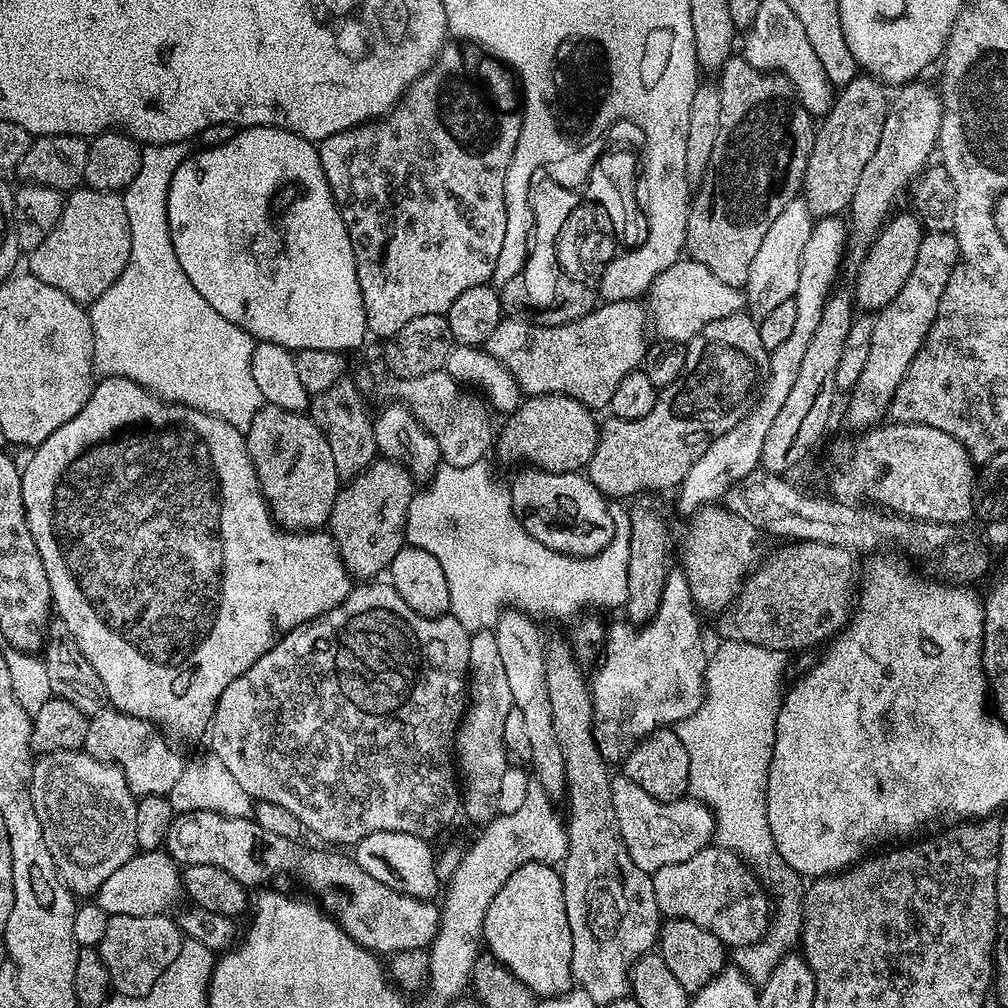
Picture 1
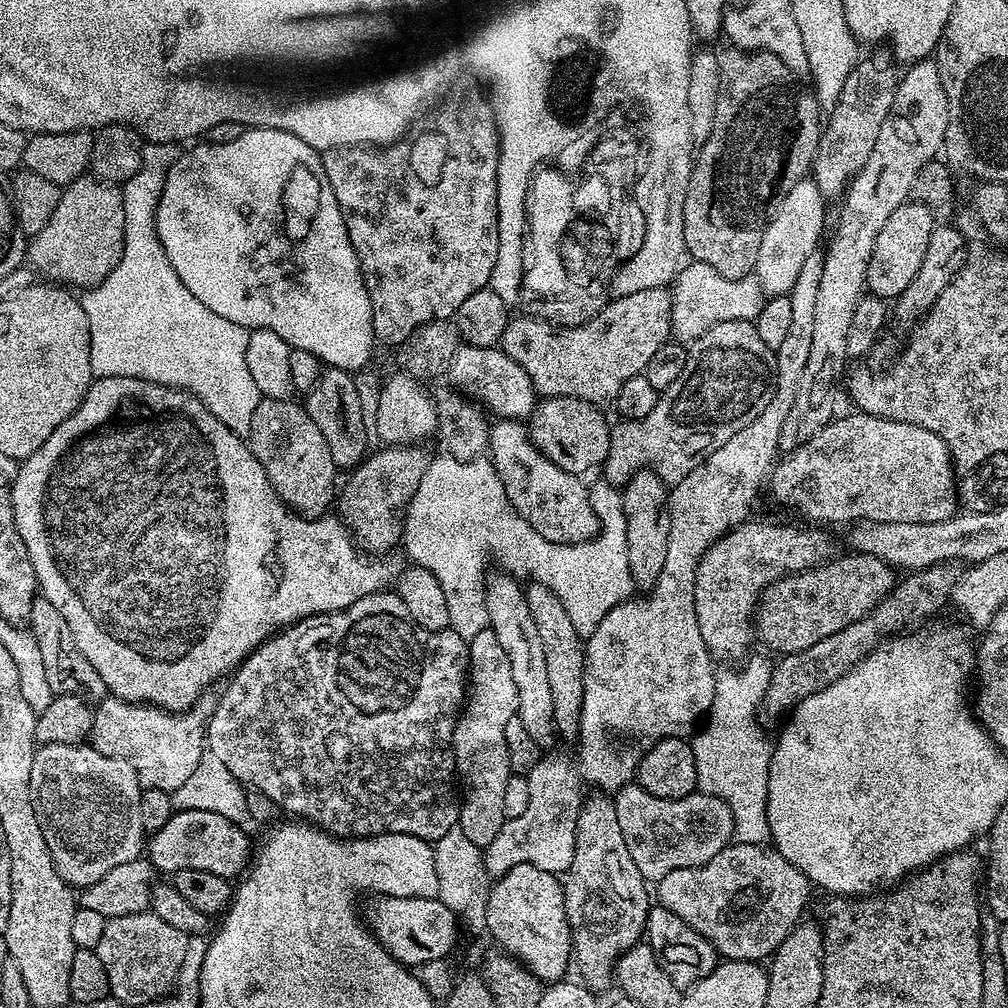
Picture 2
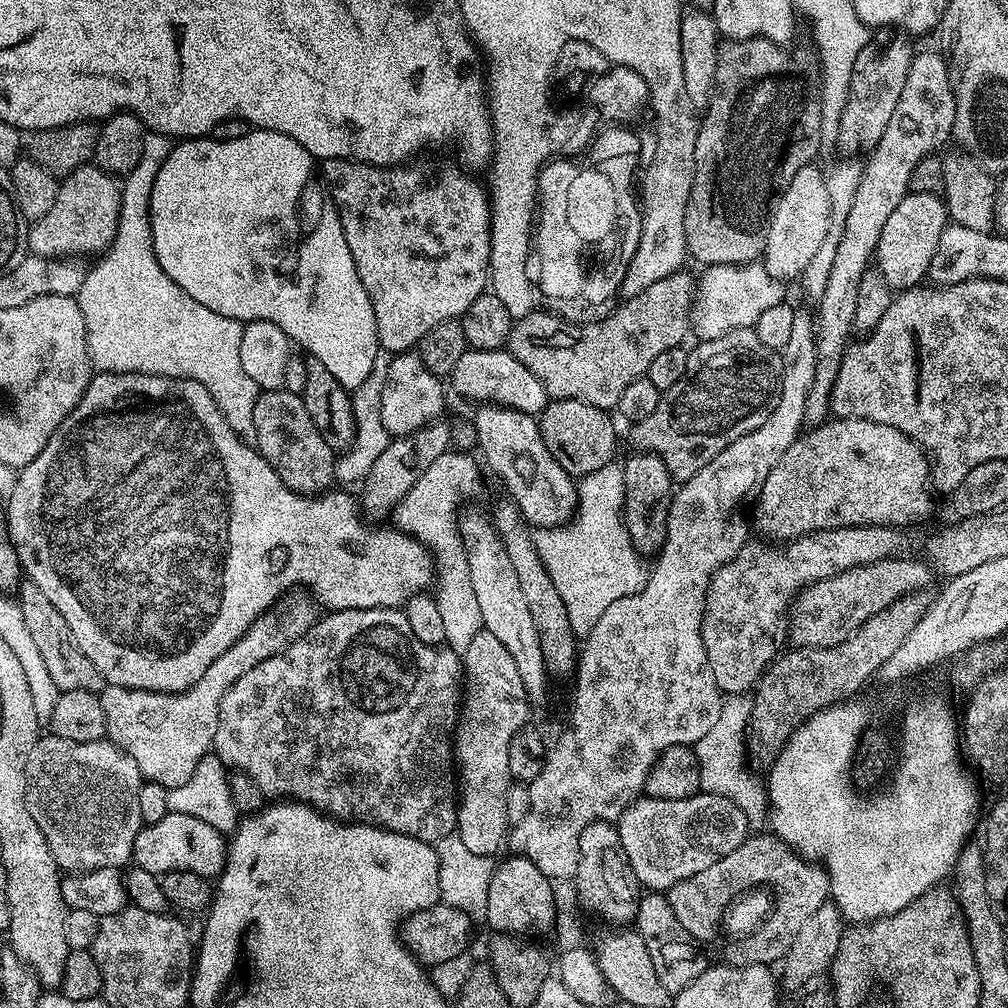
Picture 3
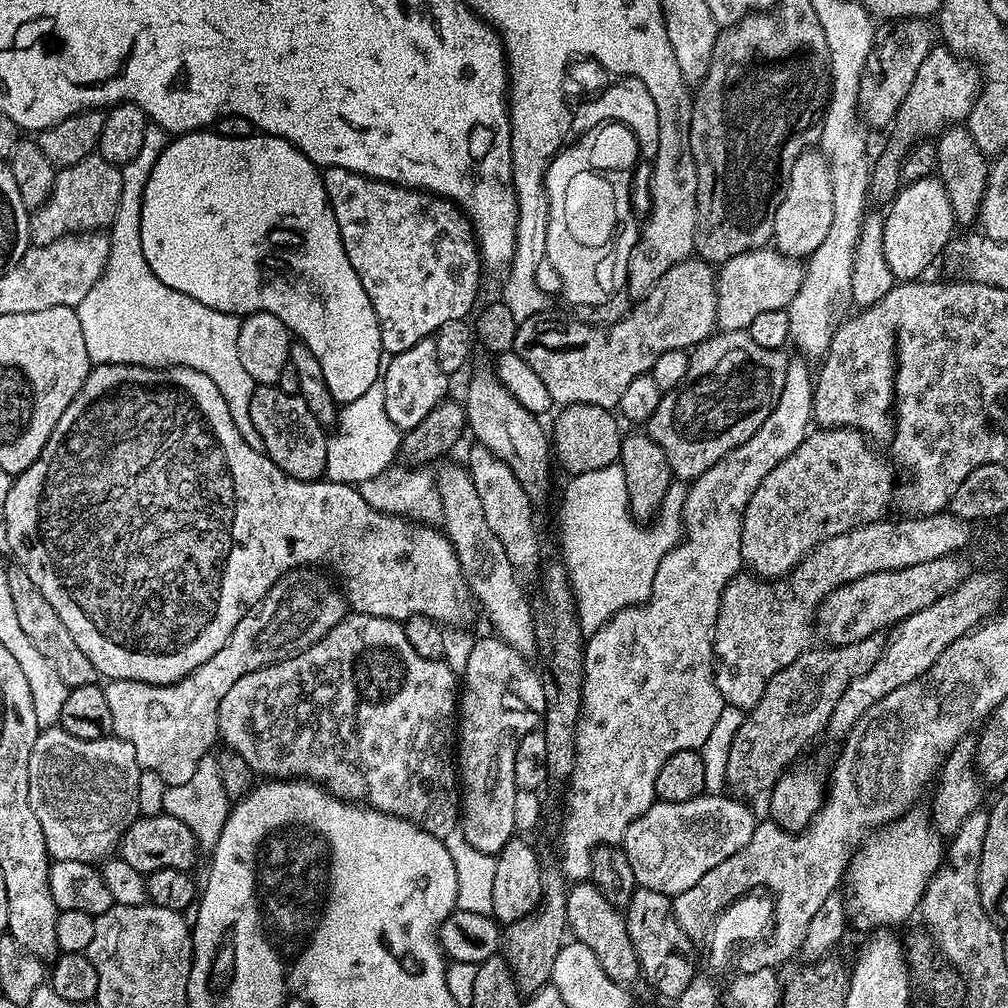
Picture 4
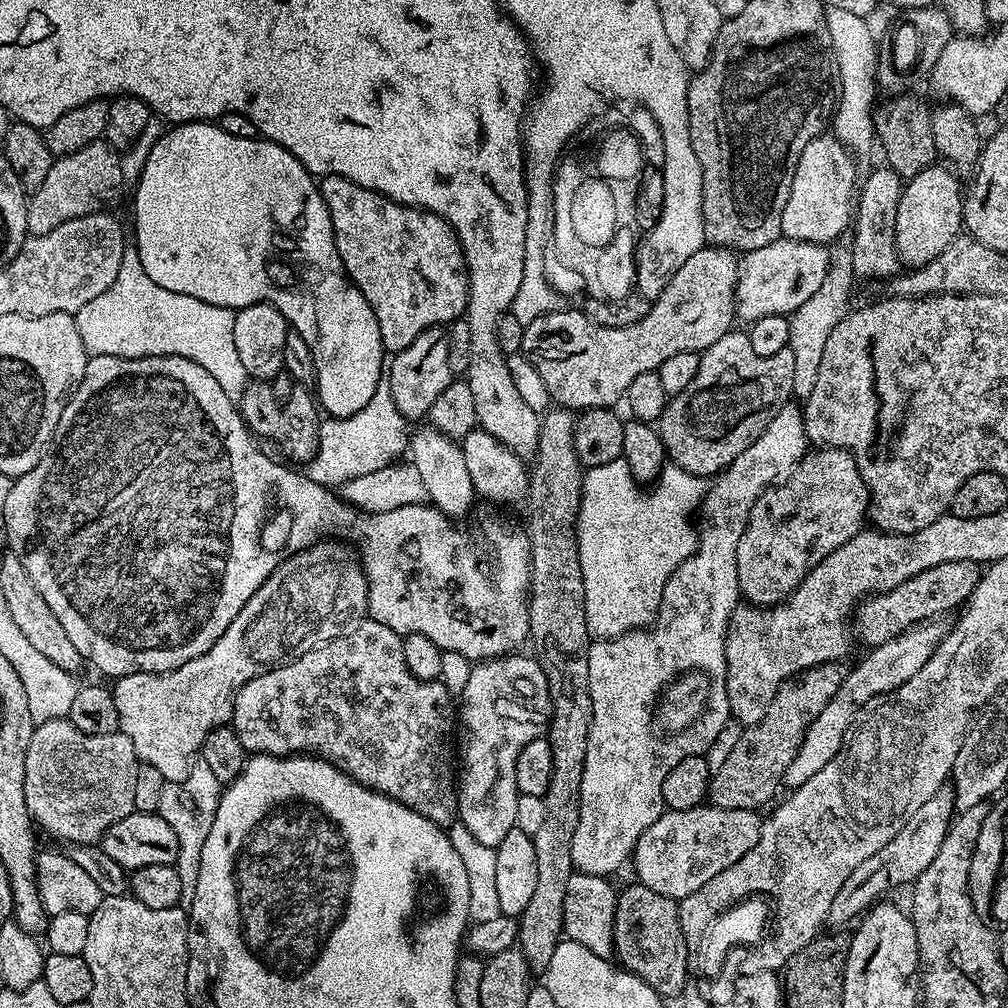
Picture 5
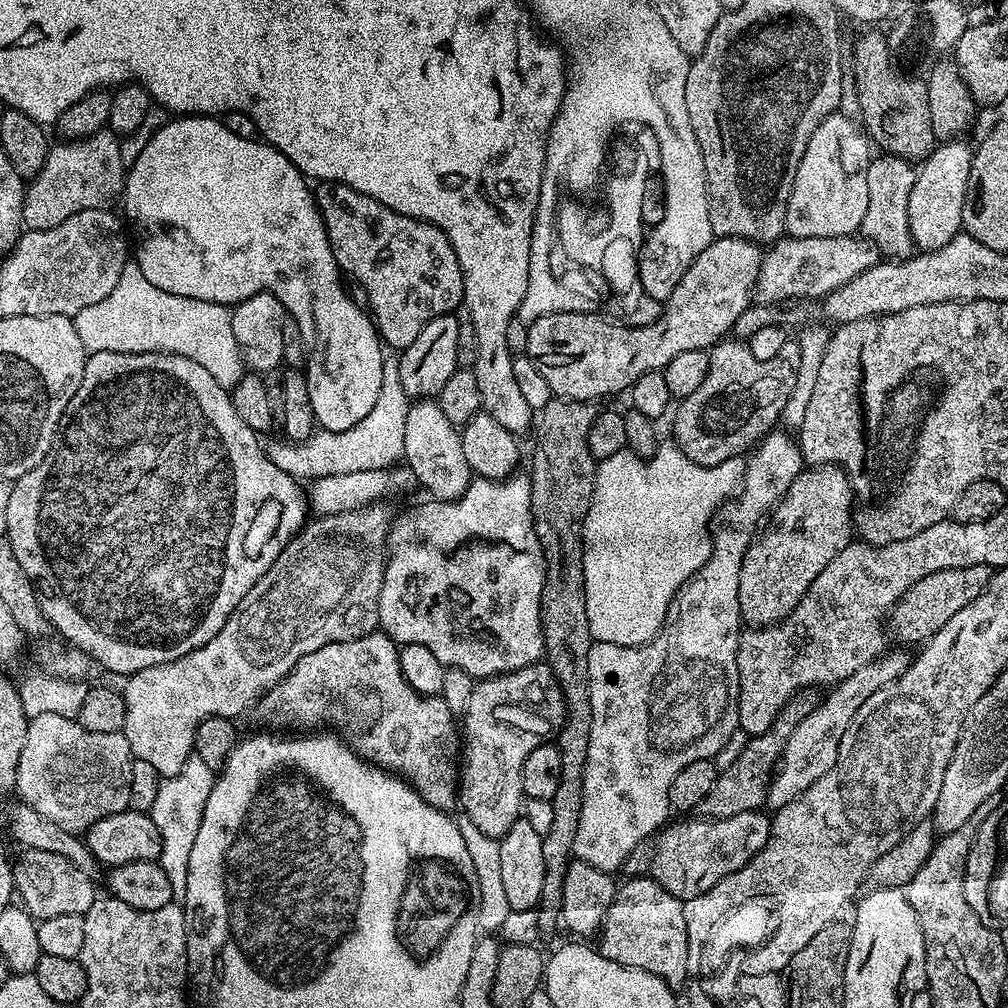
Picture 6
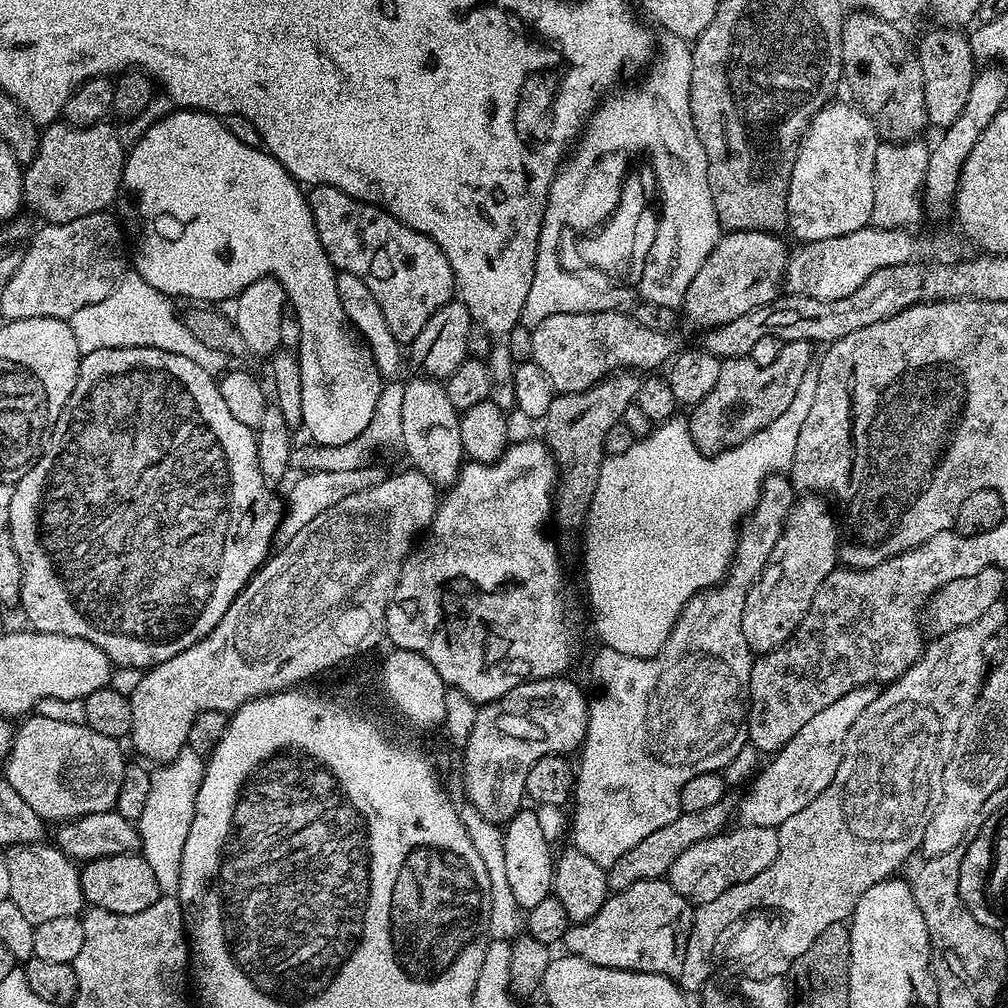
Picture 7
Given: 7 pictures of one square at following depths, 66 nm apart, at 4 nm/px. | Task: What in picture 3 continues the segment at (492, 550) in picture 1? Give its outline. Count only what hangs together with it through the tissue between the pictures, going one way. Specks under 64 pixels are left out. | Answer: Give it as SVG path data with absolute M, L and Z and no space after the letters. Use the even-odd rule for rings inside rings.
M449 450L442 454L442 458L430 462L430 470L426 470L426 474L422 474L422 478L414 482L410 494L399 500L394 509L395 527L404 535L414 537L432 554L434 599L442 614L446 644L461 654L466 650L466 646L470 646L470 638L474 638L474 634L482 630L478 598L474 598L474 586L470 586L470 574L458 519L458 513L461 511L460 496L472 496L479 488L479 466L463 451ZM613 462L602 466L602 470L594 470L590 474L579 477L578 487L576 489L576 510L574 519L559 528L538 528L532 532L532 549L538 554L538 558L542 562L542 566L546 566L546 570L550 574L550 578L554 582L555 588L558 589L558 595L562 597L562 602L566 602L566 614L570 618L570 626L574 630L577 638L583 638L590 634L590 630L594 630L594 622L598 622L598 618L602 618L602 614L614 602L618 602L618 598L626 598L635 592L641 592L644 589L646 579L646 564L642 561L641 553L636 551L635 546L630 542L628 531L624 528L624 470L619 463Z

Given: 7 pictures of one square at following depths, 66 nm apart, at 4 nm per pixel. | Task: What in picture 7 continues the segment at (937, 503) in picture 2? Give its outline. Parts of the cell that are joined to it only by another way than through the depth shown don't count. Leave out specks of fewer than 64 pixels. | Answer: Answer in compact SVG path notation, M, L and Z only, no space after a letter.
M804 494L793 503L784 520L784 529L770 549L764 568L748 586L748 593L742 606L742 634L753 653L773 652L785 641L795 637L797 628L803 625L809 615L814 594L818 586L838 564L838 520L832 517L823 495Z

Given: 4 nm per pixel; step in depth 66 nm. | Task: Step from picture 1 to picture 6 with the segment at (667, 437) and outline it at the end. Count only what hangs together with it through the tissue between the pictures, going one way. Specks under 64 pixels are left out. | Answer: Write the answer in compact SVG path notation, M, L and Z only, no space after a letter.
M725 338L720 343L713 344L708 352L708 369L702 382L685 400L675 405L674 415L671 417L671 439L676 447L682 450L682 454L686 454L686 458L690 458L690 462L702 466L718 466L727 460L743 457L777 427L776 419L784 416L784 407L794 390L799 357L800 346L796 342L782 346L782 350L774 354L774 358L765 360L754 358L747 343L740 338Z

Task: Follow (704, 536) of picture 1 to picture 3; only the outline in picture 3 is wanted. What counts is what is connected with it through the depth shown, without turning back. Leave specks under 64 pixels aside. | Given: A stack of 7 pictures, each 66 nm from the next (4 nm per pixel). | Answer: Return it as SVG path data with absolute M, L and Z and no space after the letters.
M869 524L812 532L809 536L800 536L783 546L769 546L764 542L749 542L741 546L740 553L729 564L720 565L720 569L712 575L708 587L708 601L704 603L704 621L700 627L708 665L721 693L748 694L761 682L769 665L781 655L785 647L783 644L786 644L788 613L793 600L805 588L854 566L899 557L903 553L900 551L904 548L904 535L898 528Z

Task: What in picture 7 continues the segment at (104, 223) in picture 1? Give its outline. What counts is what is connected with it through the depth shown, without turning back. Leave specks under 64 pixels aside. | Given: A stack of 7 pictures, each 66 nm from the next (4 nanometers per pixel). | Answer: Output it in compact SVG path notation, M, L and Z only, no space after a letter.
M57 122L47 125L40 136L38 154L24 168L24 204L29 213L37 212L41 221L49 224L70 222L86 214L103 212L117 203L122 191L120 183L124 173L126 150L121 146L120 135L111 123L101 122L92 127L74 128Z

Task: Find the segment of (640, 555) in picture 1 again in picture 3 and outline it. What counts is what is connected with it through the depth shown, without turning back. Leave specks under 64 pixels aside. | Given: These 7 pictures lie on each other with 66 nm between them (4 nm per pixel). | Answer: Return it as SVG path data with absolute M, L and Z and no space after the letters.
M636 450L633 453L633 456L628 461L623 461L622 464L624 470L624 528L628 531L630 542L637 552L656 554L659 553L668 533L668 511L672 505L674 481L670 470L666 470L666 462L662 458L658 458L653 452Z

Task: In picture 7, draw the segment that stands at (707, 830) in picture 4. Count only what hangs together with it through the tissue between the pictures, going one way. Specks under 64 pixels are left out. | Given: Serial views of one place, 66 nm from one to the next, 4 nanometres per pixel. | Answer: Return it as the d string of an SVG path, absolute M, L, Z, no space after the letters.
M749 824L735 827L729 827L719 835L696 842L674 859L666 879L689 902L697 905L710 902L710 898L718 898L722 890L730 890L730 886L754 878L754 874L760 874L762 870L766 870L766 866L772 864L778 852L776 829Z

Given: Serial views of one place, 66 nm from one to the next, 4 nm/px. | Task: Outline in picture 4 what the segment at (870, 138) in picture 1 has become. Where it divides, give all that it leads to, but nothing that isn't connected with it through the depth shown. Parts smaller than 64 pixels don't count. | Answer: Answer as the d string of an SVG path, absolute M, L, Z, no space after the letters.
M924 18L897 20L889 27L892 29L885 40L880 38L875 41L872 55L866 58L864 73L858 86L859 115L869 129L887 129L895 121L896 111L906 98L906 90L910 90L914 74L918 74L918 66L926 62L926 54L934 46L934 28L928 24L931 23Z

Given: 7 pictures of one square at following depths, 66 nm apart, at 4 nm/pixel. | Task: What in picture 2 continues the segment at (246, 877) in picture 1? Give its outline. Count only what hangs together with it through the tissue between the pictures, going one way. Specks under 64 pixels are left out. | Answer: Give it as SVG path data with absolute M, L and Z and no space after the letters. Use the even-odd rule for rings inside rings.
M210 810L173 811L170 822L162 830L151 833L146 840L146 859L157 873L171 874L178 870L210 870L222 879L231 881L247 869L254 844L248 841L245 829L239 824L210 814ZM376 894L371 897L371 900L372 905L368 908L368 924L366 923L367 931L375 936L376 941L382 945L382 947L385 948L399 964L405 966L419 966L426 962L434 962L435 960L443 960L451 957L452 947L456 944L456 922L458 926L458 916L455 912L450 910L450 906L446 906L442 901L436 899L435 896L382 896Z

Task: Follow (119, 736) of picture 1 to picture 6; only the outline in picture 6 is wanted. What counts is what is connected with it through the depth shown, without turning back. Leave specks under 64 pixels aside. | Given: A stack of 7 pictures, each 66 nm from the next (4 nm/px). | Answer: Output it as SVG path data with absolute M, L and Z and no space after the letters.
M373 502L364 508L309 519L304 527L292 537L292 541L284 547L282 554L278 554L278 558L269 566L266 574L262 574L262 578L258 578L258 582L254 582L254 586L242 598L242 602L230 614L226 626L222 626L222 630L218 630L218 634L214 634L214 638L210 638L210 642L206 642L198 650L194 650L174 662L166 662L158 666L150 666L146 670L133 672L123 681L122 695L126 706L126 722L122 731L126 742L130 742L130 750L135 759L150 762L150 766L154 766L154 770L158 770L158 774L162 778L178 774L178 770L182 770L182 766L186 766L186 758L193 755L196 746L194 734L203 720L211 716L237 718L236 716L242 715L247 708L249 711L253 707L254 701L263 696L269 688L273 688L287 672L291 672L293 666L306 654L314 654L314 650L322 650L322 646L327 644L352 640L355 636L364 636L367 632L377 631L380 622L378 602L380 601L380 591L384 585L384 561L388 550L388 531L391 530L394 519L394 512L391 512L384 504L387 503Z

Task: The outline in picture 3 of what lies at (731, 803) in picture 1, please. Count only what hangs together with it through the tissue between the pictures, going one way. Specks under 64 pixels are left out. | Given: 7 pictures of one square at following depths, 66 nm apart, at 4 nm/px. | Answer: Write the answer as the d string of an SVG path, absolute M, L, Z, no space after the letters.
M732 694L720 705L718 722L710 726L710 734L694 745L701 770L700 787L705 792L726 798L746 814L749 825L764 824L768 819L768 790L763 779L748 772L746 761L746 733L751 718L752 700L744 694Z

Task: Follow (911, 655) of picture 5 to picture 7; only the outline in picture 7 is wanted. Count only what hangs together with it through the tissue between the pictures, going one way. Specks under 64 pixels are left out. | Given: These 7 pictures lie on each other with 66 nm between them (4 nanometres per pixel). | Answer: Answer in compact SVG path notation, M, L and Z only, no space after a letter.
M864 686L851 688L836 702L830 702L830 706L818 710L818 714L814 714L814 718L810 718L798 730L798 734L794 734L794 738L790 738L790 742L786 742L786 746L782 746L769 759L772 761L755 773L748 797L738 804L740 824L777 829L782 822L786 822L786 818L790 818L790 814L796 814L808 806L818 794L824 792L826 786L830 786L834 774L838 774L840 760L844 757L844 739L848 727L858 718L861 707L868 703L868 691Z

